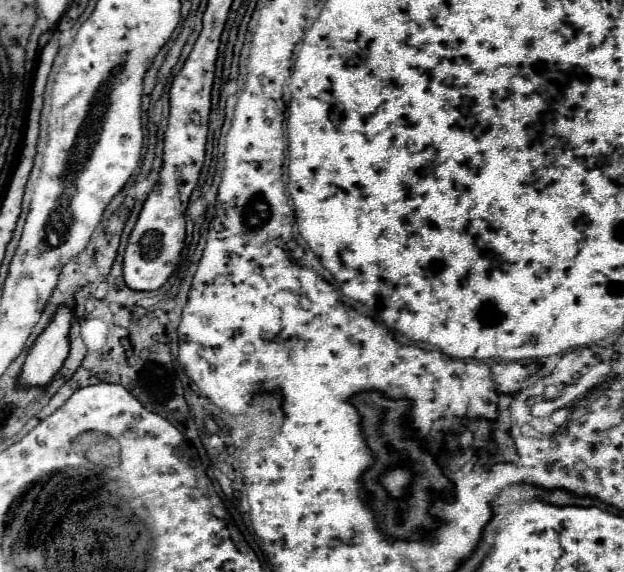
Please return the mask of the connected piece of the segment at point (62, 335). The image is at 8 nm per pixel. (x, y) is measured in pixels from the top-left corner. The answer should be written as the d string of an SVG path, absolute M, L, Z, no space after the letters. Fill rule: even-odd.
M57 309L51 325L37 337L33 349L29 351L21 381L25 385L47 385L57 369L65 363L69 355L69 329L73 321L73 309Z

